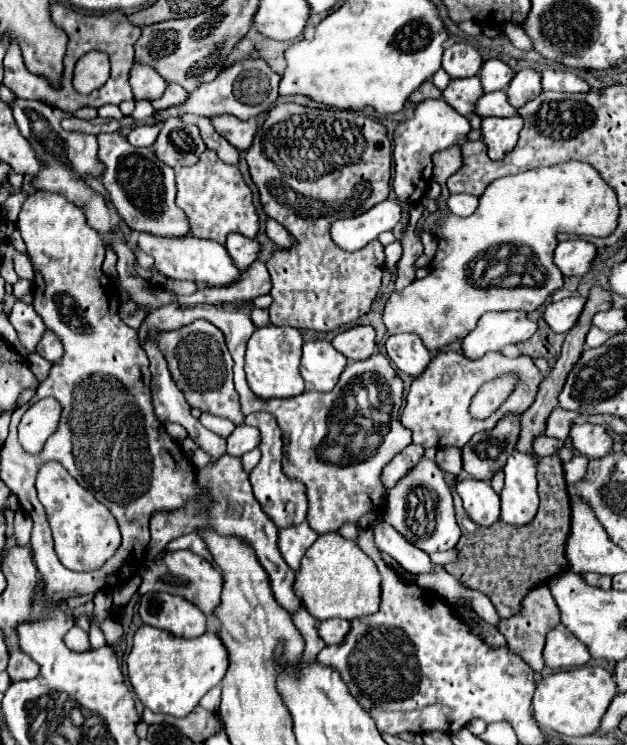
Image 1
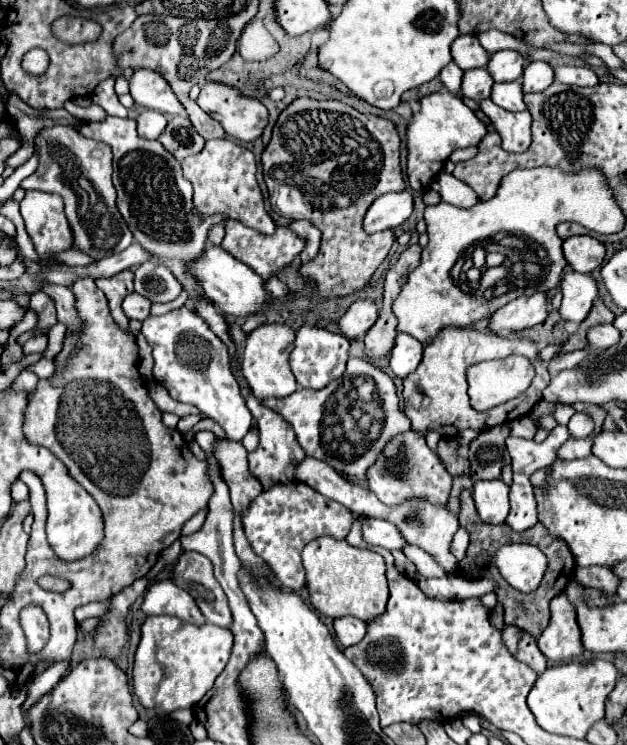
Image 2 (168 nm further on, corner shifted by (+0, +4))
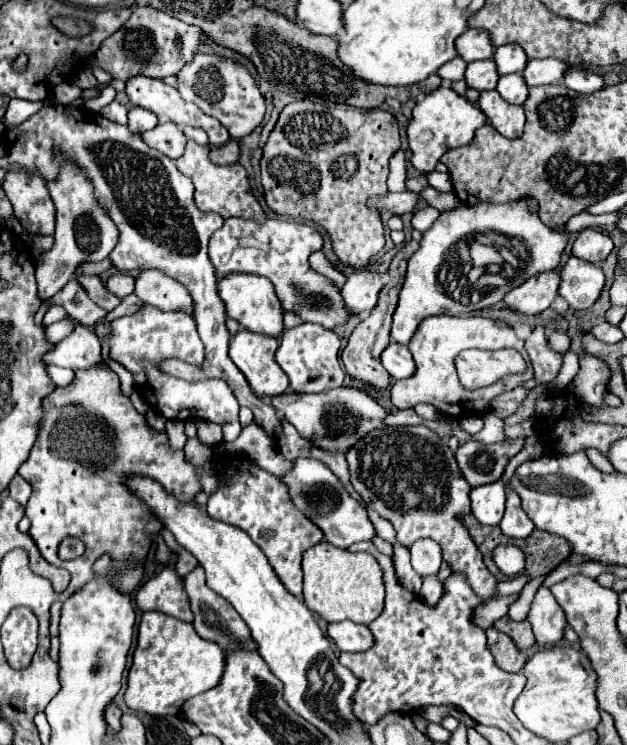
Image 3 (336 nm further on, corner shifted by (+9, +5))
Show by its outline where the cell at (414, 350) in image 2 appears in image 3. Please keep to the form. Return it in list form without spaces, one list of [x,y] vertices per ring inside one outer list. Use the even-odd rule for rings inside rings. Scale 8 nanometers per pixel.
[[[391,342],[383,356],[383,366],[385,370],[389,372],[389,376],[393,380],[401,380],[401,378],[409,378],[413,372],[415,372],[415,362],[413,362],[413,356],[409,352],[409,348],[405,344],[397,344],[397,342]]]

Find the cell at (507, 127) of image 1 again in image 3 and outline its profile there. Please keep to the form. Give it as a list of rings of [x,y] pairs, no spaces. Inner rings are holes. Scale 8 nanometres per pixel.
[[[497,90],[481,92],[477,104],[483,110],[483,114],[489,118],[489,124],[505,138],[519,138],[519,134],[523,134],[525,126],[523,106],[513,106],[503,102]]]

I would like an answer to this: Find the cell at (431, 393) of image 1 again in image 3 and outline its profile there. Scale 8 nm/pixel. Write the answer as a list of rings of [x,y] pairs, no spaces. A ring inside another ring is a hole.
[[[431,316],[427,320],[421,322],[421,328],[415,332],[415,338],[407,344],[413,360],[417,364],[417,370],[411,378],[407,380],[397,380],[391,386],[391,402],[399,408],[413,408],[419,402],[427,402],[433,404],[443,416],[451,418],[451,420],[459,420],[459,418],[469,418],[469,416],[483,416],[487,410],[491,410],[491,400],[503,392],[509,392],[513,388],[517,388],[519,384],[523,386],[523,382],[533,378],[533,366],[529,364],[529,356],[527,350],[523,346],[523,342],[515,336],[513,328],[501,328],[499,324],[495,324],[489,318],[455,318],[455,316]],[[469,348],[479,348],[479,350],[501,350],[501,348],[515,348],[517,352],[521,352],[521,356],[527,362],[527,370],[521,376],[513,376],[513,380],[503,380],[499,382],[499,390],[487,390],[485,388],[485,396],[479,396],[477,390],[463,390],[463,386],[459,386],[459,378],[455,372],[455,358],[459,352],[469,350]]]

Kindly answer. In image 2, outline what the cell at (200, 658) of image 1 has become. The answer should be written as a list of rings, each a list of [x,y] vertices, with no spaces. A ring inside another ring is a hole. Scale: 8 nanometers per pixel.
[[[170,615],[148,617],[142,625],[142,639],[134,657],[134,695],[146,709],[160,709],[166,713],[190,709],[212,689],[216,677],[228,663],[230,649],[232,633],[228,629],[212,623],[190,625]]]

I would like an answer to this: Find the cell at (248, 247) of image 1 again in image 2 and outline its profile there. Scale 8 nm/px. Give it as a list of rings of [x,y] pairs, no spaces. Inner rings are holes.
[[[230,219],[224,225],[224,229],[226,229],[226,235],[222,239],[224,251],[228,251],[238,261],[242,261],[248,267],[252,267],[264,279],[270,279],[272,275],[276,275],[276,271],[288,267],[304,251],[304,247],[306,247],[306,241],[302,237],[298,237],[290,227],[278,227],[278,231],[274,235],[264,235],[264,233],[260,233],[256,229],[244,227],[236,219]]]

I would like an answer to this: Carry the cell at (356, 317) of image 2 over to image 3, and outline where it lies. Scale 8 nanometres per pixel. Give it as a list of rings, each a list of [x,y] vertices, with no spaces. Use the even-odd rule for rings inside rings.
[[[359,270],[357,274],[351,274],[347,278],[345,286],[341,288],[345,310],[351,316],[373,310],[373,306],[377,304],[377,294],[381,288],[383,288],[383,280],[369,270]]]

